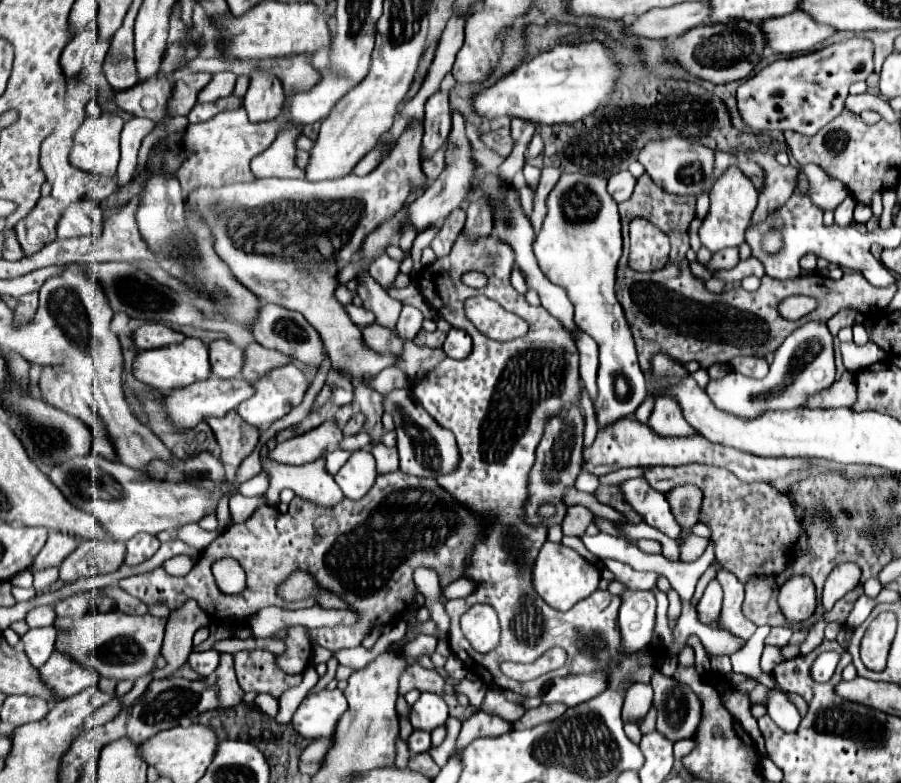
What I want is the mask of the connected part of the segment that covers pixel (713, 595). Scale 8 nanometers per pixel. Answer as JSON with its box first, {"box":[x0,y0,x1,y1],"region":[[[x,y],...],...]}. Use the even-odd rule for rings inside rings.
{"box":[697,579,723,623],"region":[[[713,579],[713,581],[709,581],[709,585],[699,601],[697,611],[699,611],[701,623],[711,623],[715,619],[715,615],[719,615],[721,603],[723,603],[723,589],[719,587],[719,581]]]}

